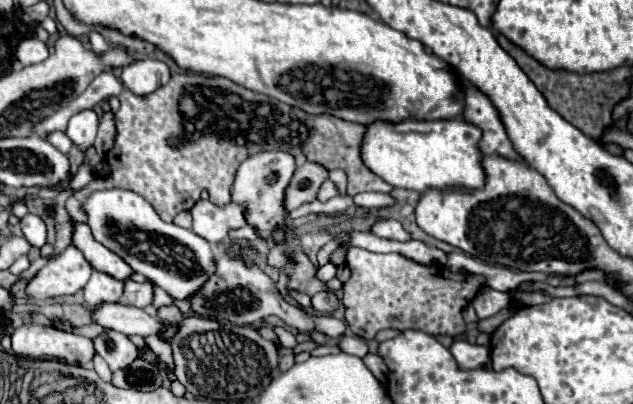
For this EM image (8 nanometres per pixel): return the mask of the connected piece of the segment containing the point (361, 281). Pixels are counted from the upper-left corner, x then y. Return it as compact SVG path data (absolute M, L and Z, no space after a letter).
M349 248L347 260L351 268L351 278L343 286L343 306L345 306L345 320L353 334L373 340L377 332L385 328L397 328L397 330L421 330L433 336L449 334L449 336L461 336L465 332L465 322L461 318L463 308L475 298L475 294L485 286L485 278L477 274L455 274L445 266L425 266L419 262L413 262L405 258L403 254L391 252L391 254L375 254L365 248Z

